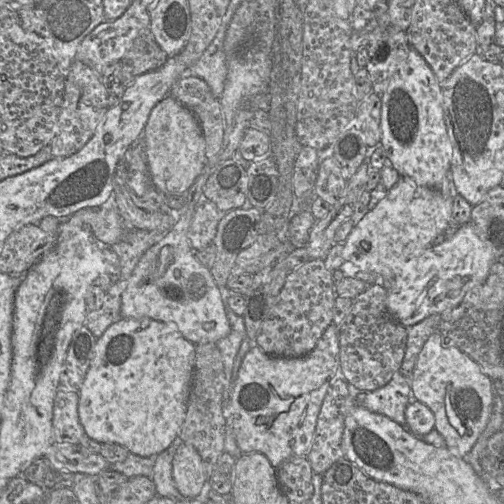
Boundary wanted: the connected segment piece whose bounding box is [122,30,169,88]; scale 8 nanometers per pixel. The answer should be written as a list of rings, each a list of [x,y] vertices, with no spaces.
[[[145,30],[132,43],[122,59],[122,85],[133,85],[137,77],[161,68],[169,56],[158,45],[151,30]]]

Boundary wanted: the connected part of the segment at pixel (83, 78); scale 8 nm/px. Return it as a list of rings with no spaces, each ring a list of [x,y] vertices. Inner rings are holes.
[[[75,60],[66,73],[63,102],[50,144],[53,157],[64,158],[81,150],[93,137],[109,108],[108,90],[101,77],[90,66]]]

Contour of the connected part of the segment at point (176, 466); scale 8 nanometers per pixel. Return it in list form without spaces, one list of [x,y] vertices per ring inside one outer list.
[[[182,443],[172,461],[175,485],[185,498],[197,497],[206,481],[206,471],[198,451],[188,443]]]

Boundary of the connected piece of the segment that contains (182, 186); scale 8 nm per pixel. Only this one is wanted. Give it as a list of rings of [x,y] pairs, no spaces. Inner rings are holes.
[[[169,95],[152,109],[142,139],[155,188],[164,195],[186,195],[206,165],[206,143],[196,116]]]

